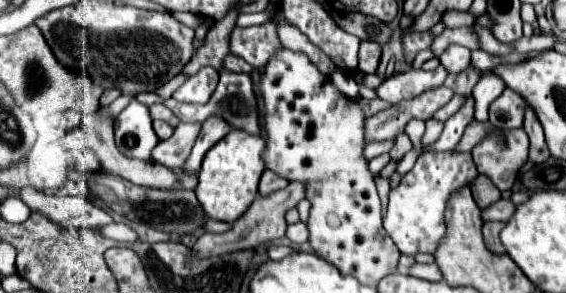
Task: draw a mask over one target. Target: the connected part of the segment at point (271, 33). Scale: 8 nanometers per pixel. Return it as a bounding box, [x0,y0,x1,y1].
[229,20,283,68]

